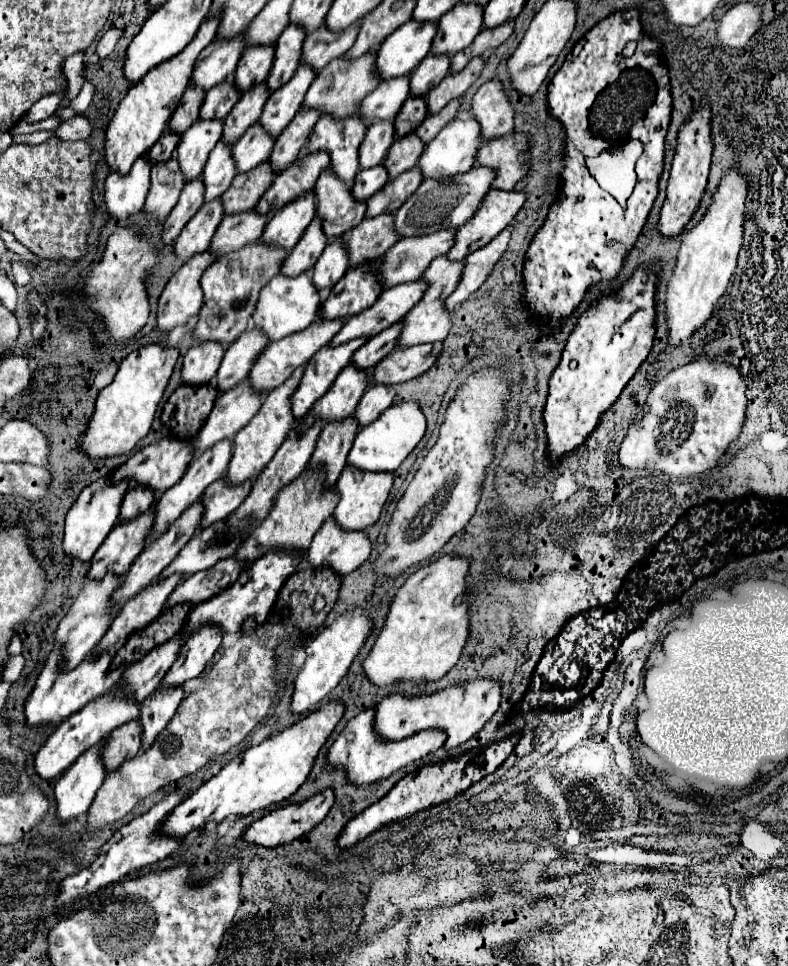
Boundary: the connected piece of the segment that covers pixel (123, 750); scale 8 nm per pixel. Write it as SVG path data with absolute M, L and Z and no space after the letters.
M130 720L128 724L122 724L120 728L116 728L116 732L112 732L106 738L106 748L102 754L106 770L116 768L124 760L130 760L132 756L136 756L140 752L140 748L142 748L140 720Z

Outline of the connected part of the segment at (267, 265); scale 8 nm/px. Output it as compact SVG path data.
M262 240L246 244L236 252L224 254L216 260L202 276L202 290L204 290L204 306L200 310L200 320L194 328L194 338L204 340L218 340L222 344L236 340L246 328L256 310L258 294L280 272L280 264L286 258L284 248L276 248L274 244L264 244Z

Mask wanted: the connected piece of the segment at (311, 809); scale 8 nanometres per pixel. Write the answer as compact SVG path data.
M326 788L322 792L316 792L314 796L298 802L298 804L288 804L288 806L276 808L272 812L268 812L266 816L262 816L258 822L254 822L244 832L244 840L260 844L260 846L266 846L266 848L276 848L280 844L288 844L288 842L304 836L306 832L310 832L316 824L320 824L326 818L326 814L332 808L332 804L334 804L334 790Z

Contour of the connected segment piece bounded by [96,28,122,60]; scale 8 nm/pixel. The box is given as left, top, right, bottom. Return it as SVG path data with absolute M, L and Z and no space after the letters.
M110 28L110 30L100 38L100 42L98 42L98 46L96 46L96 54L98 54L100 60L108 58L108 56L114 52L114 46L116 46L116 42L120 40L120 36L122 36L120 30Z

